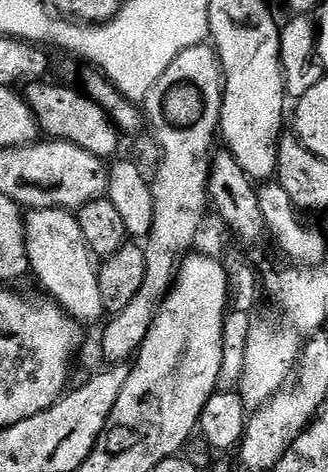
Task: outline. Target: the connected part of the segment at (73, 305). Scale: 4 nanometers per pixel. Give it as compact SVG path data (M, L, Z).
M33 209L26 214L23 231L27 240L27 254L31 264L33 277L43 284L42 292L55 304L61 306L74 321L90 327L94 321L102 322L105 314L101 303L101 287L97 272L97 261L90 247L85 243L85 235L81 235L79 218L74 212L66 209Z

